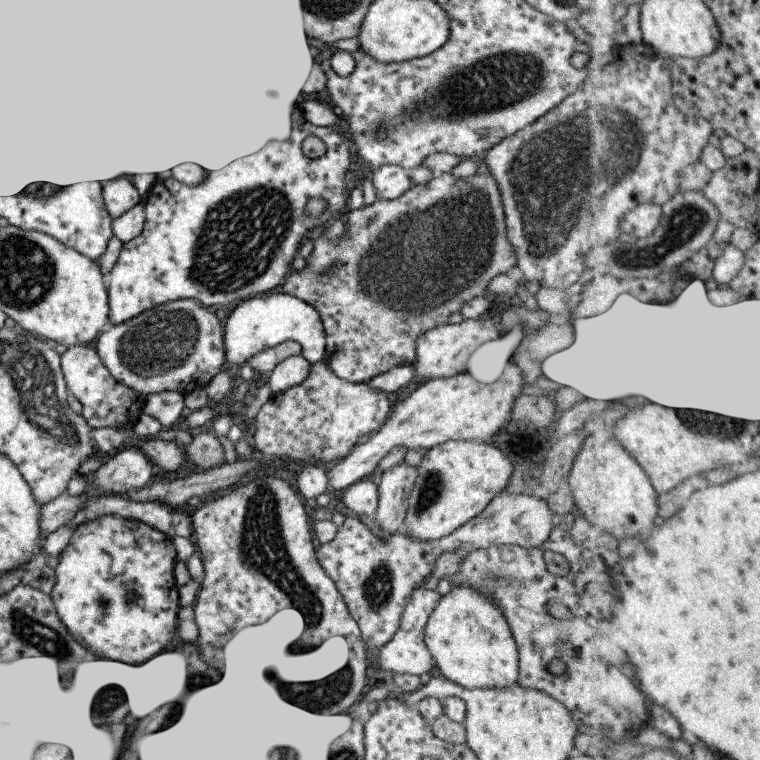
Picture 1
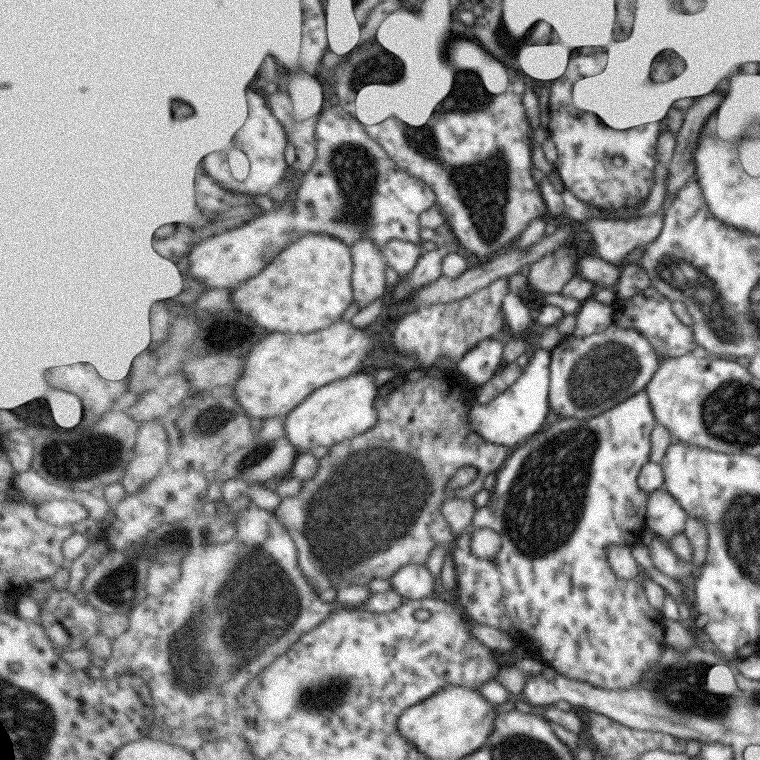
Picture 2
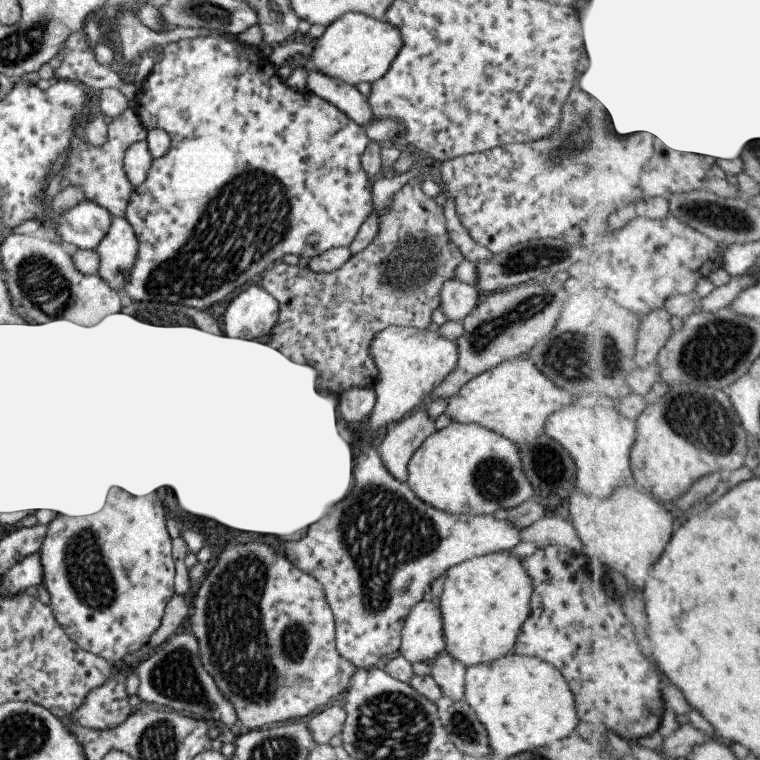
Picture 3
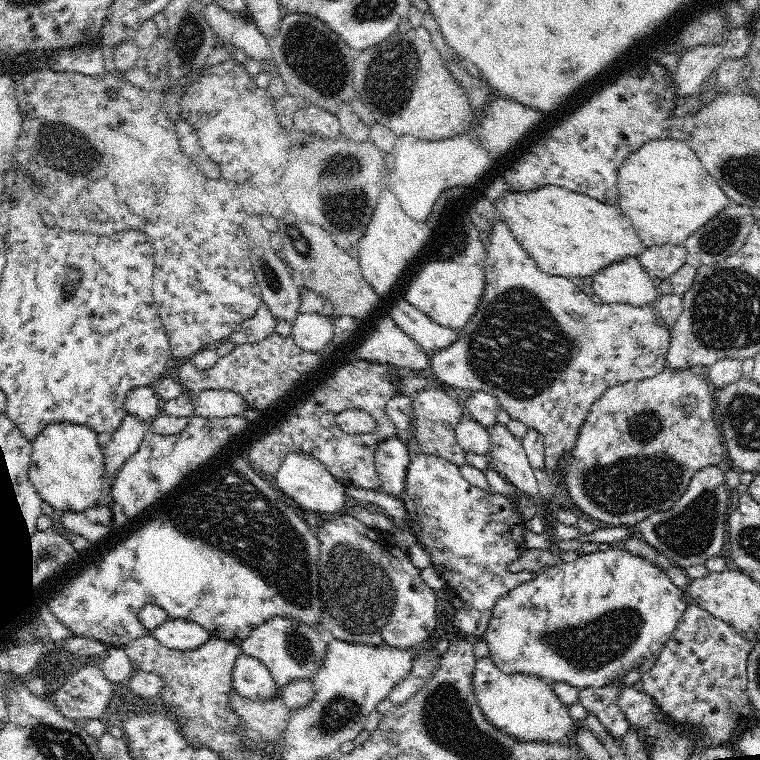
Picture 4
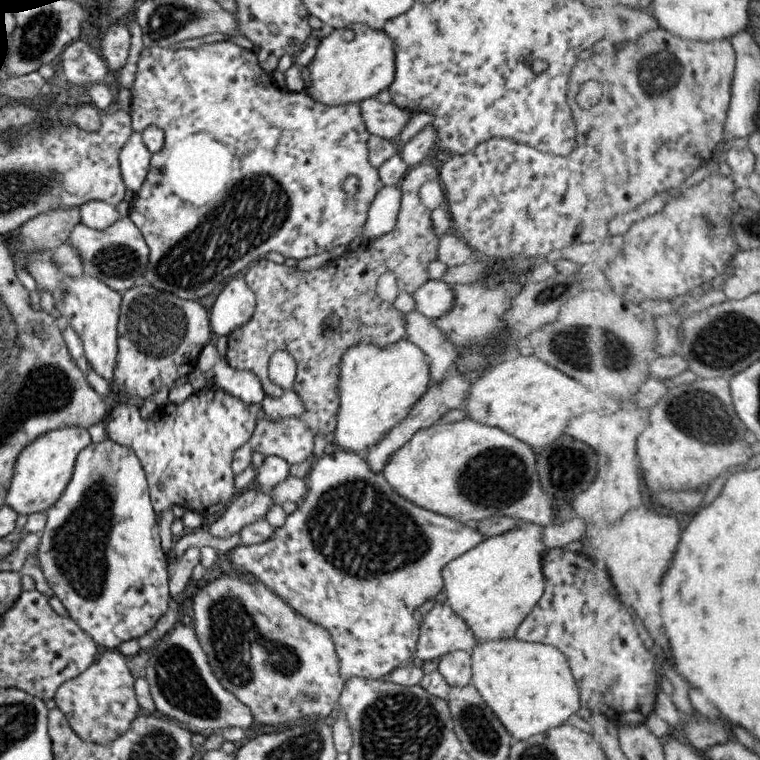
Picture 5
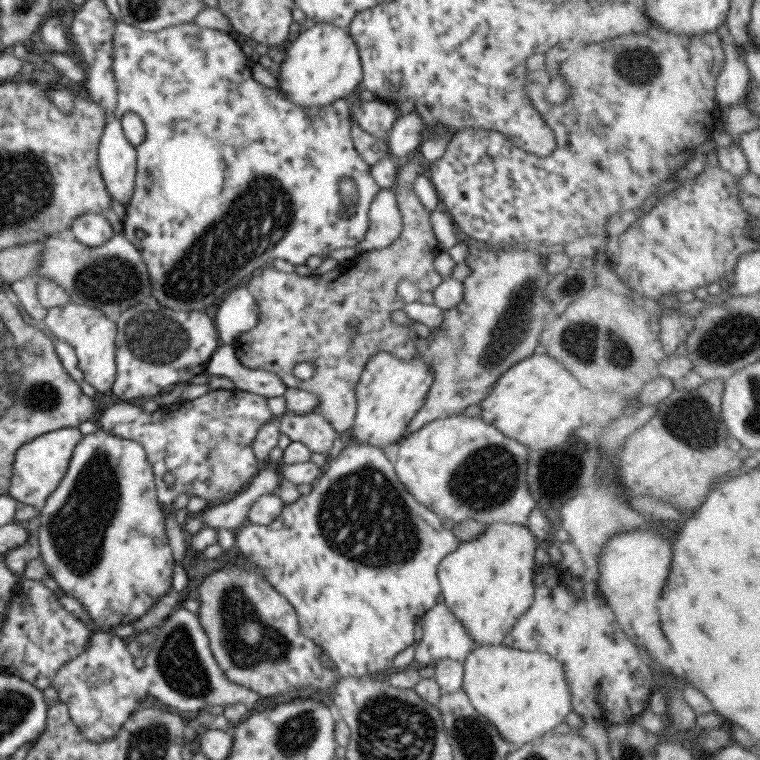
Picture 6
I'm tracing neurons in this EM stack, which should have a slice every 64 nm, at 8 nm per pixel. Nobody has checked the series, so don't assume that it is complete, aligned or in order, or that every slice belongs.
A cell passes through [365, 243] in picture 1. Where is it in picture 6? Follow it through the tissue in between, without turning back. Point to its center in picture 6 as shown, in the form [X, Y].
[337, 320]

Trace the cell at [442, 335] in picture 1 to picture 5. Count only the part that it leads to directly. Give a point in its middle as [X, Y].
[377, 388]

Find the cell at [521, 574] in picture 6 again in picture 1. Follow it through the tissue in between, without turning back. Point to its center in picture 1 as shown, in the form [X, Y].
[470, 643]

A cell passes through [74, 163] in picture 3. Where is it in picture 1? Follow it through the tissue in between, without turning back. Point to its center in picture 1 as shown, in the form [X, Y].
[119, 194]

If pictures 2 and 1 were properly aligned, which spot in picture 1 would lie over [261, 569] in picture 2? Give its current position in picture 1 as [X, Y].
[534, 209]

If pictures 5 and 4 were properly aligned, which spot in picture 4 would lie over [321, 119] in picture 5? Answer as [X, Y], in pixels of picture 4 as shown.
[133, 495]

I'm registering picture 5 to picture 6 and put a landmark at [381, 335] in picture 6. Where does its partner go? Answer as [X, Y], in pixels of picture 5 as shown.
[356, 336]

